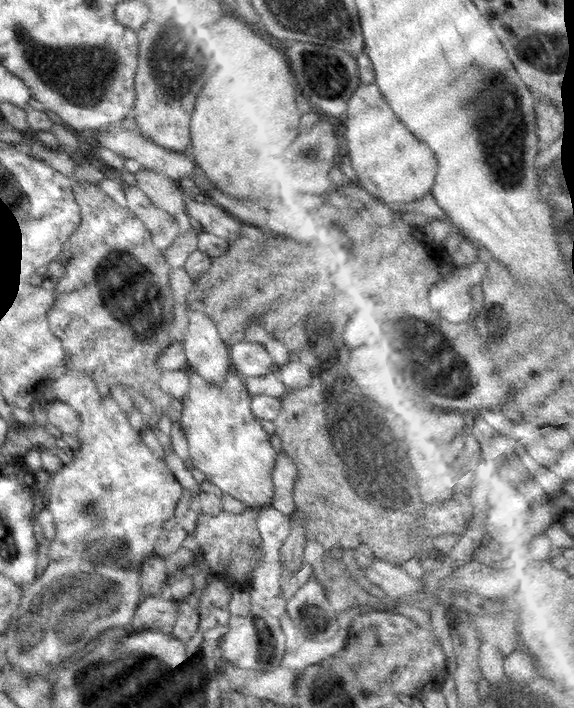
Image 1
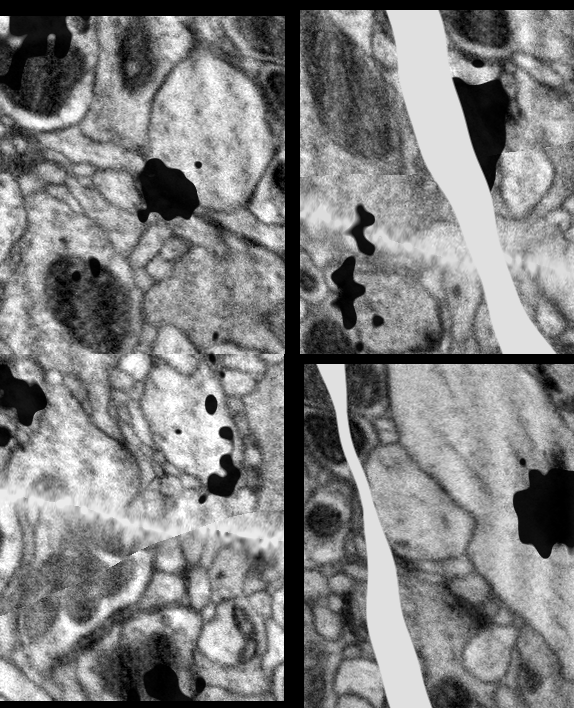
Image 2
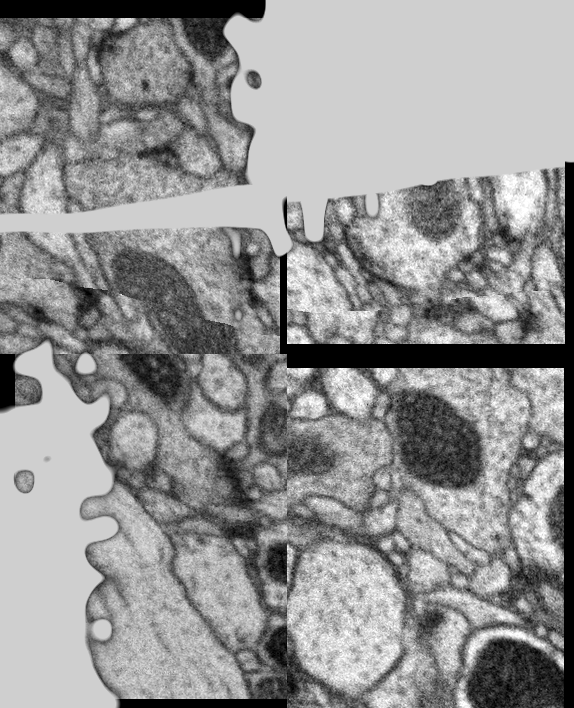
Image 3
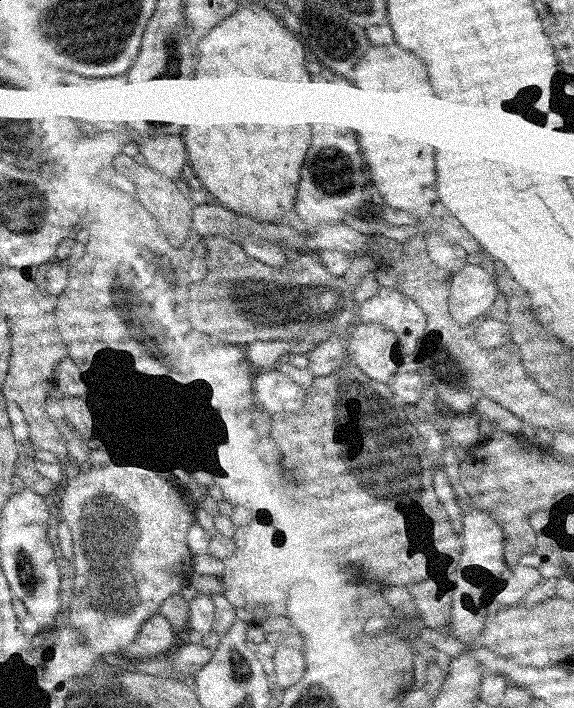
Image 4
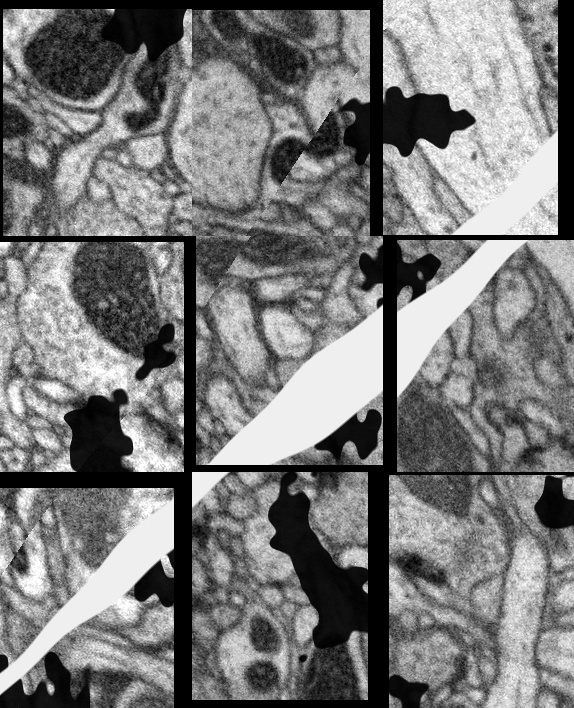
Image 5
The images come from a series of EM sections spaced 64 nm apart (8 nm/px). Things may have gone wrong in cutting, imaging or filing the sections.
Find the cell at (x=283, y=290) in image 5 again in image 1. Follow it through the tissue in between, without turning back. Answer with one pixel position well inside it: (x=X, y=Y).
(x=250, y=360)

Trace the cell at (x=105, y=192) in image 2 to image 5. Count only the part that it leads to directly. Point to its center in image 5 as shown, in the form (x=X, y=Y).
(x=150, y=152)

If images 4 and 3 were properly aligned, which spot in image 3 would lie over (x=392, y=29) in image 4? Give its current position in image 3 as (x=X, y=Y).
(x=238, y=669)

